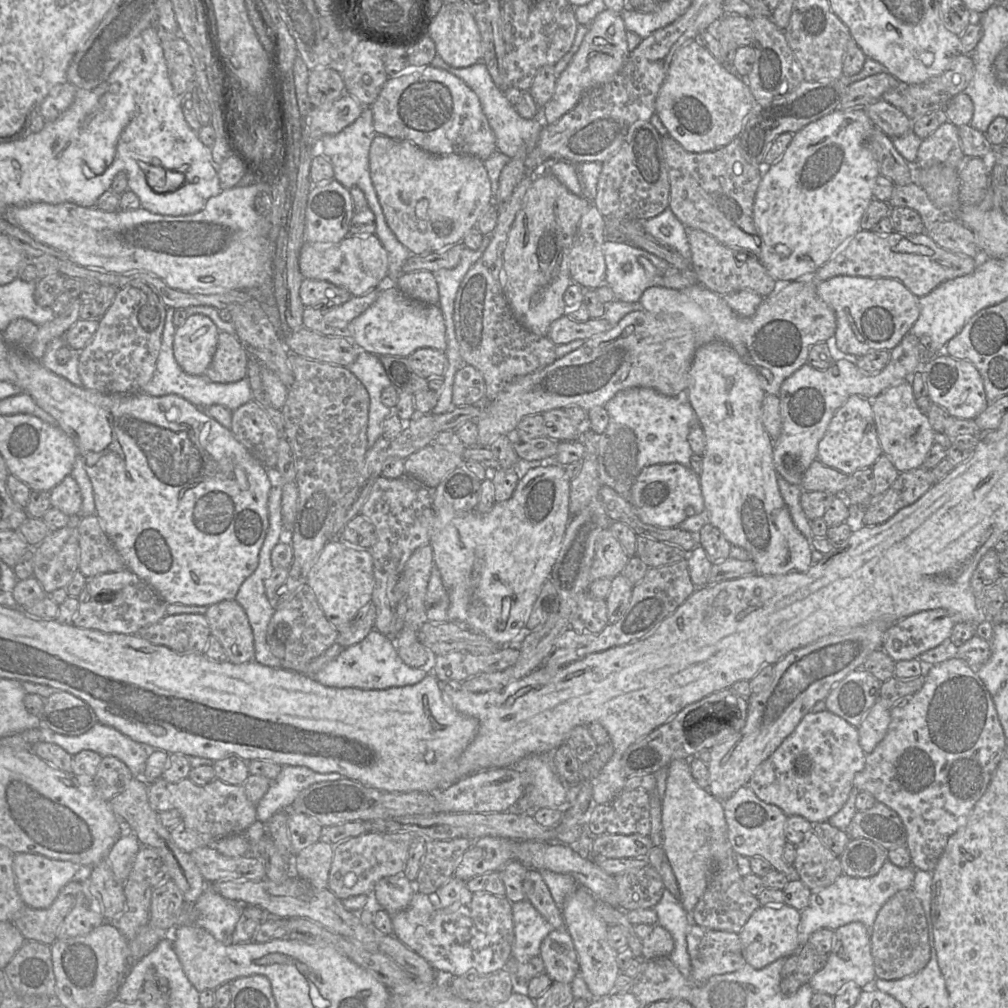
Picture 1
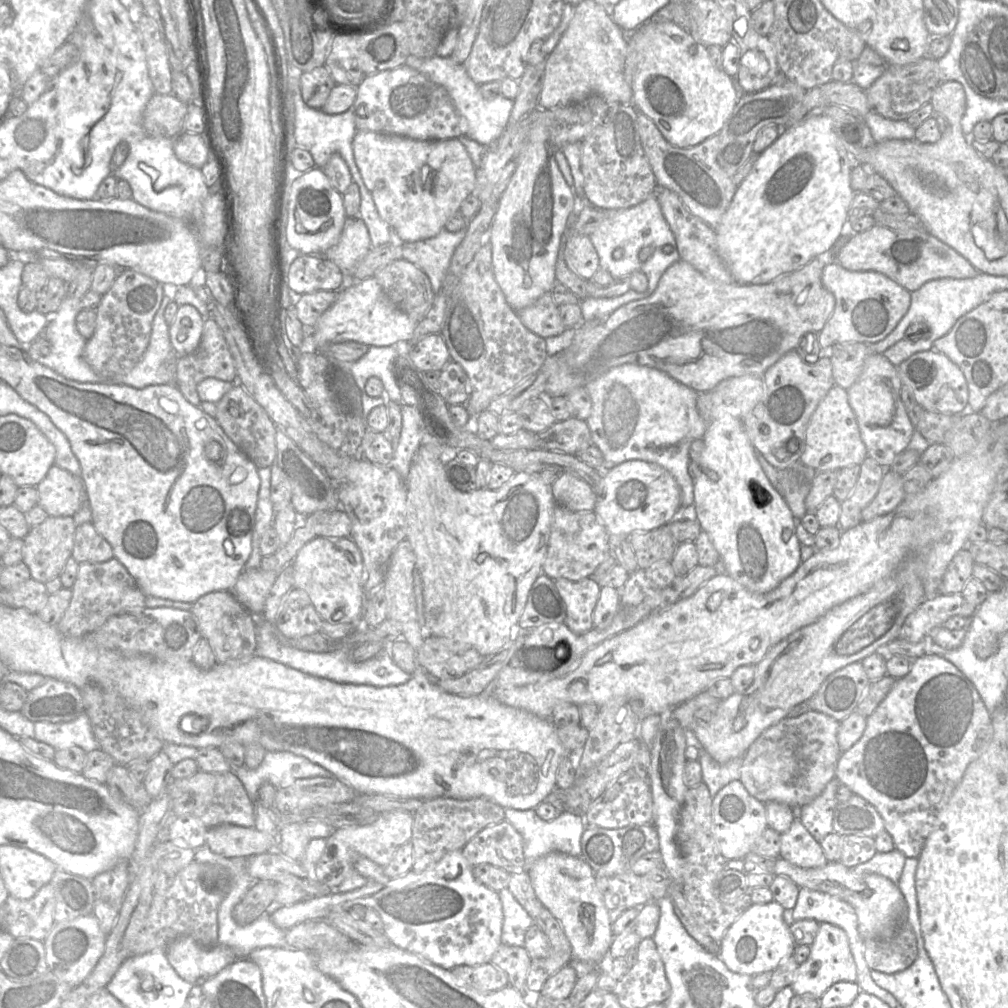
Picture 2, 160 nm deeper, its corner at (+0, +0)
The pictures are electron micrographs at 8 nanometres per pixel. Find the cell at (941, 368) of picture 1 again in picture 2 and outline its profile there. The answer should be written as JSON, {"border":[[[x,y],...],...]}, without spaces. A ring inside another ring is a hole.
{"border":[[[937,350],[913,354],[897,366],[903,386],[910,388],[926,411],[946,414],[962,414],[968,410],[969,389],[962,370],[949,357]]]}

